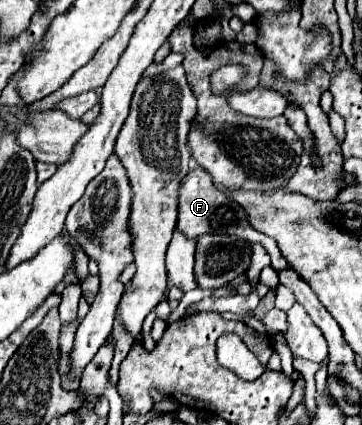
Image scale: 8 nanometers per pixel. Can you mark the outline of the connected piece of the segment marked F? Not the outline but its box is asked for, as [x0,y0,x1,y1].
[176,169,290,271]

